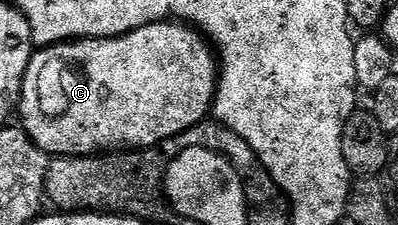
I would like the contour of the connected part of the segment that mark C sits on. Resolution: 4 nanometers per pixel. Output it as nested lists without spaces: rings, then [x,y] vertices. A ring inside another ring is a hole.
[[[169,20],[167,22],[155,22],[154,24],[148,24],[142,28],[138,28],[134,32],[129,34],[123,34],[117,38],[82,38],[75,42],[62,42],[58,46],[45,46],[43,48],[37,49],[33,53],[30,64],[28,65],[28,71],[24,77],[24,87],[20,93],[20,101],[18,103],[18,118],[20,114],[22,127],[29,134],[29,138],[42,149],[49,156],[59,156],[62,158],[86,158],[89,156],[100,156],[105,152],[131,152],[133,150],[146,150],[149,148],[155,148],[160,145],[160,143],[170,140],[171,138],[177,138],[182,132],[186,132],[190,127],[196,126],[200,122],[205,121],[209,117],[210,111],[213,109],[214,103],[216,101],[216,83],[218,81],[218,58],[214,53],[213,47],[210,45],[207,38],[200,33],[199,30],[193,28],[191,25],[185,24],[179,20]]]

